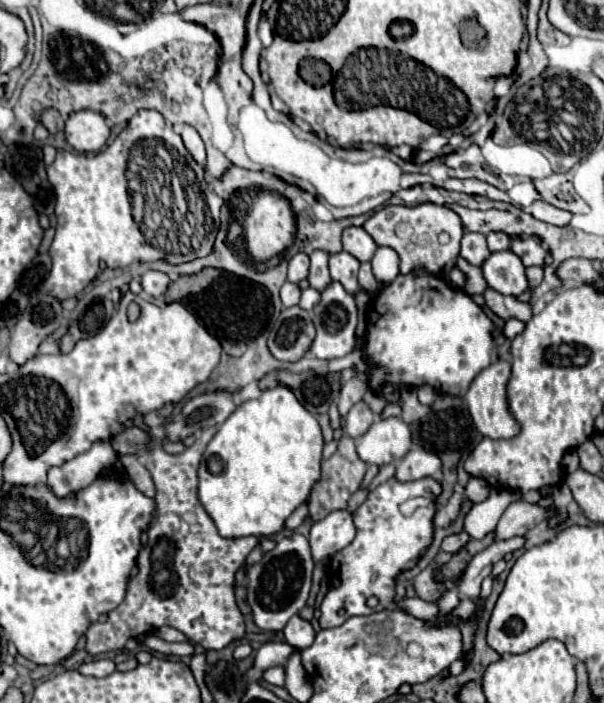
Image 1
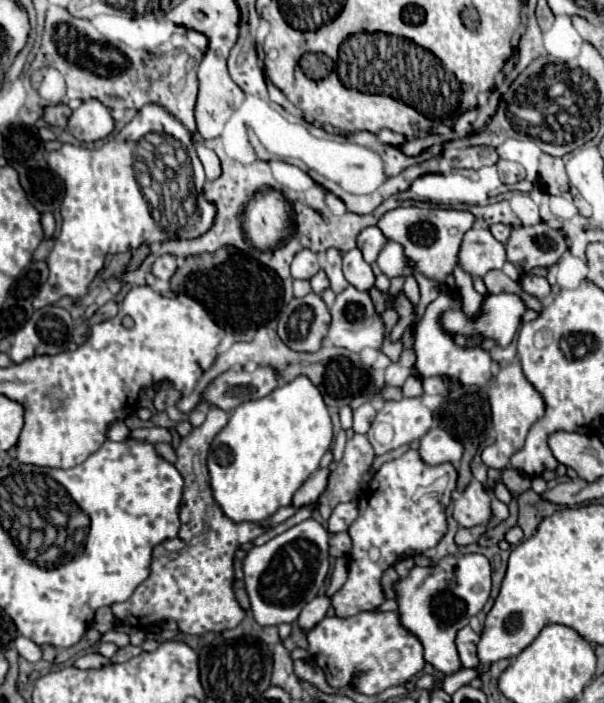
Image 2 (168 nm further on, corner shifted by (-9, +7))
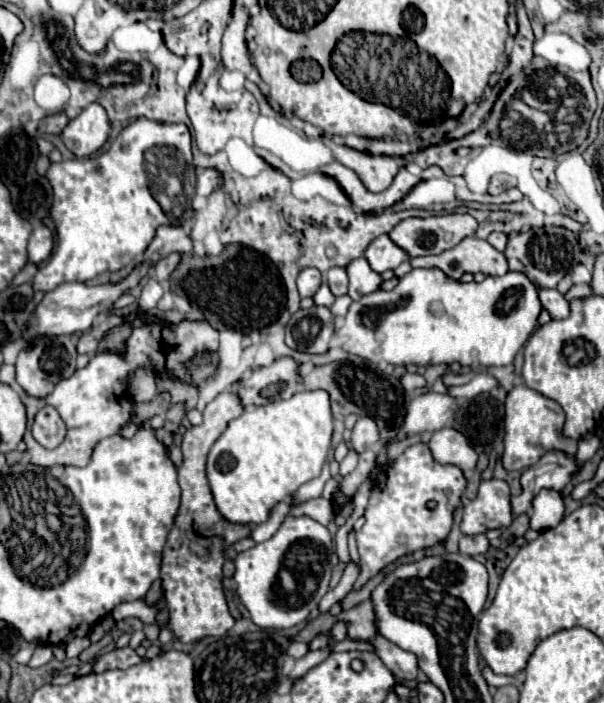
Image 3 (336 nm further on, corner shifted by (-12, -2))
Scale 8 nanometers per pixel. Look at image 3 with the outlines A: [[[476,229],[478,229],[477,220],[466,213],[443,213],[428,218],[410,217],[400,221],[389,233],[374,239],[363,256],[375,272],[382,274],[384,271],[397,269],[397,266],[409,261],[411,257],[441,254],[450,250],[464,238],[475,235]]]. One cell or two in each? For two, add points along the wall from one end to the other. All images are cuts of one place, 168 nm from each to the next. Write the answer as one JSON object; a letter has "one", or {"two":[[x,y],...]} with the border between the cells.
{"A":{"two":[[389,233],[389,237],[411,256]]}}

